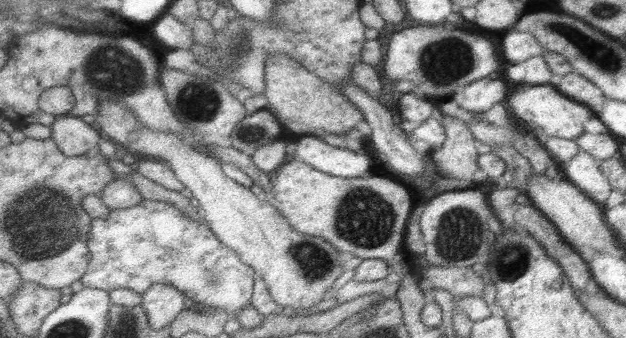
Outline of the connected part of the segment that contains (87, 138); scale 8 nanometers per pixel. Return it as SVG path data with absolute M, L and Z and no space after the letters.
M59 115L49 127L51 127L51 141L55 143L55 147L59 147L61 155L79 157L97 151L101 135L97 135L95 129L91 129L89 123L85 123L83 119Z

